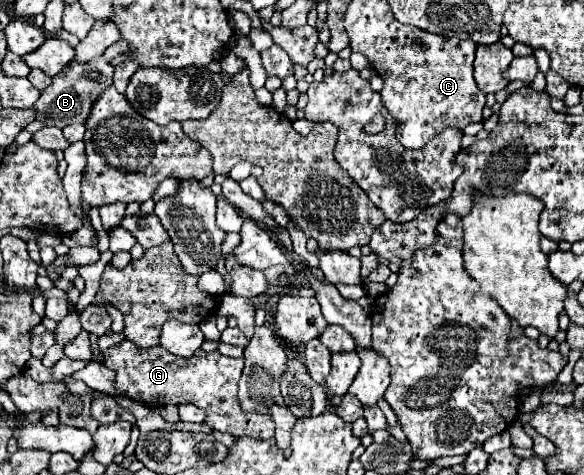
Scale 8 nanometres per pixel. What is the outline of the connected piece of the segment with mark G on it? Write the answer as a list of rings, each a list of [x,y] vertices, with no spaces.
[[[125,340],[119,346],[107,348],[105,366],[117,372],[117,384],[123,392],[143,404],[179,406],[181,402],[195,404],[207,412],[207,424],[213,430],[229,432],[233,436],[251,436],[255,440],[273,438],[275,424],[269,414],[243,412],[237,398],[237,384],[243,372],[243,358],[229,358],[215,352],[197,352],[193,358],[179,358],[165,352],[161,346],[141,350],[133,342]]]

